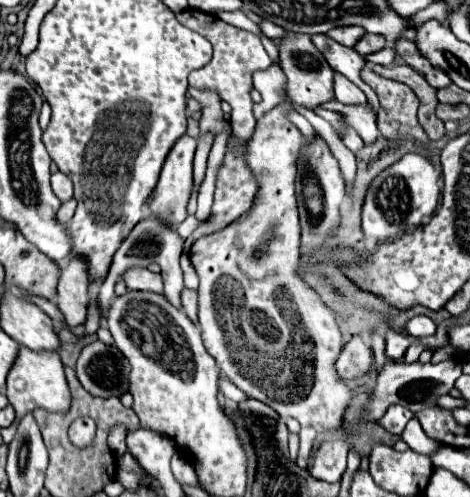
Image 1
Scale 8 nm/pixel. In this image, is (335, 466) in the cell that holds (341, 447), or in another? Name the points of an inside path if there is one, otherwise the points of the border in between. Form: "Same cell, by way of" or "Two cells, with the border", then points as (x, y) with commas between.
Same cell, by way of (336, 466)

